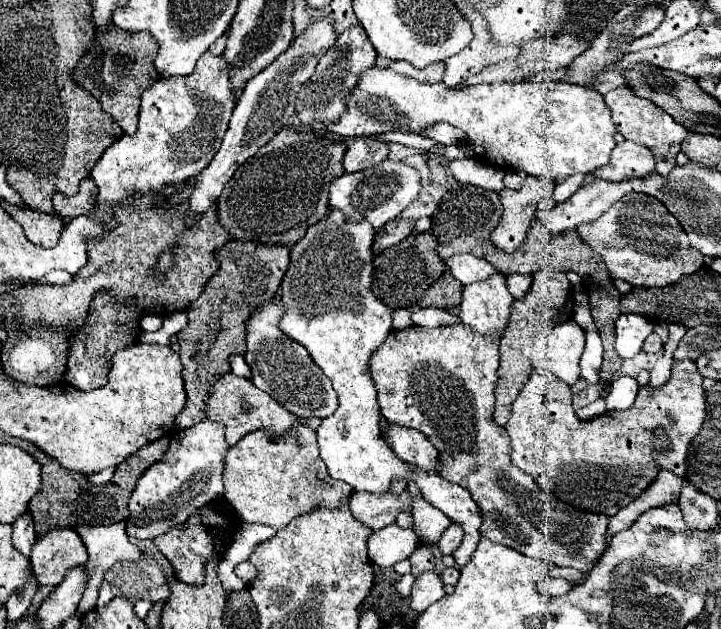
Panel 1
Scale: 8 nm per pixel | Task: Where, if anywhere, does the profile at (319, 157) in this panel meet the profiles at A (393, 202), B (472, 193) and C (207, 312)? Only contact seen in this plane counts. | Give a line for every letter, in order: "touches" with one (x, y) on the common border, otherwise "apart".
A: touches (328, 190)
B: apart
C: touches (260, 242)

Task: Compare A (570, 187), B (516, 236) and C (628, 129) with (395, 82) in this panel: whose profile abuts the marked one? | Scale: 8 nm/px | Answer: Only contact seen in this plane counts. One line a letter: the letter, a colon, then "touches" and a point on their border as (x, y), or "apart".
A: touches (569, 176)
B: touches (542, 177)
C: touches (610, 111)

